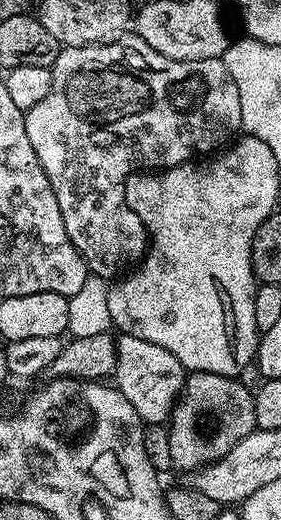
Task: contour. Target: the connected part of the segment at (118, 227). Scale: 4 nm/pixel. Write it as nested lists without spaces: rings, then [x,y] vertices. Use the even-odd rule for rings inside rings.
[[[127,33],[114,43],[99,47],[62,47],[52,68],[52,89],[48,89],[48,97],[44,97],[44,101],[40,101],[39,104],[32,105],[32,109],[25,112],[25,117],[28,141],[32,141],[32,149],[36,149],[36,157],[40,157],[40,165],[44,173],[48,173],[52,193],[56,193],[56,201],[64,217],[64,229],[68,229],[68,237],[72,245],[76,245],[80,257],[84,257],[86,270],[91,276],[99,275],[102,279],[110,279],[109,281],[117,280],[123,273],[129,272],[148,251],[146,226],[140,221],[140,217],[136,217],[133,209],[126,204],[126,179],[129,175],[142,173],[147,169],[178,167],[182,163],[209,156],[223,145],[229,144],[239,134],[242,126],[240,95],[222,59],[176,61],[152,49],[152,45],[144,42],[137,33]]]

